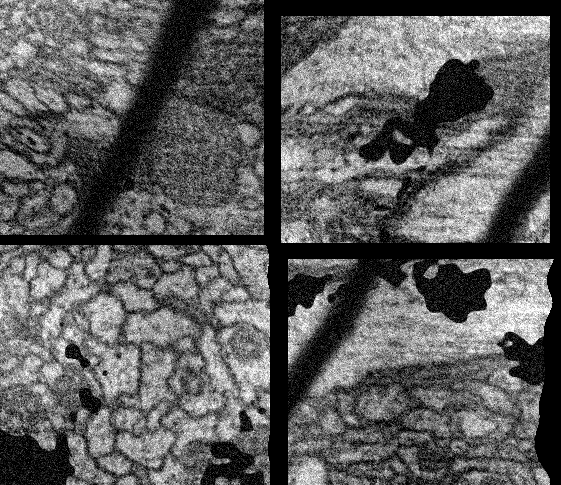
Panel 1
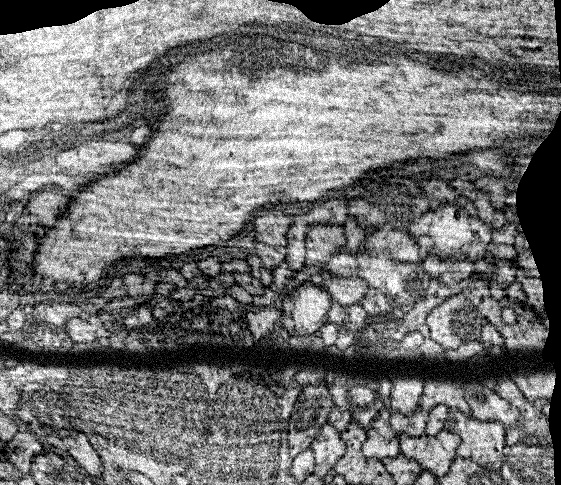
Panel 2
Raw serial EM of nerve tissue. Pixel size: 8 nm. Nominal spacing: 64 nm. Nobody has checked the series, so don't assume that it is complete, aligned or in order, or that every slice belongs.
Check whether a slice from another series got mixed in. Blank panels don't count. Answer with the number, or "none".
none

